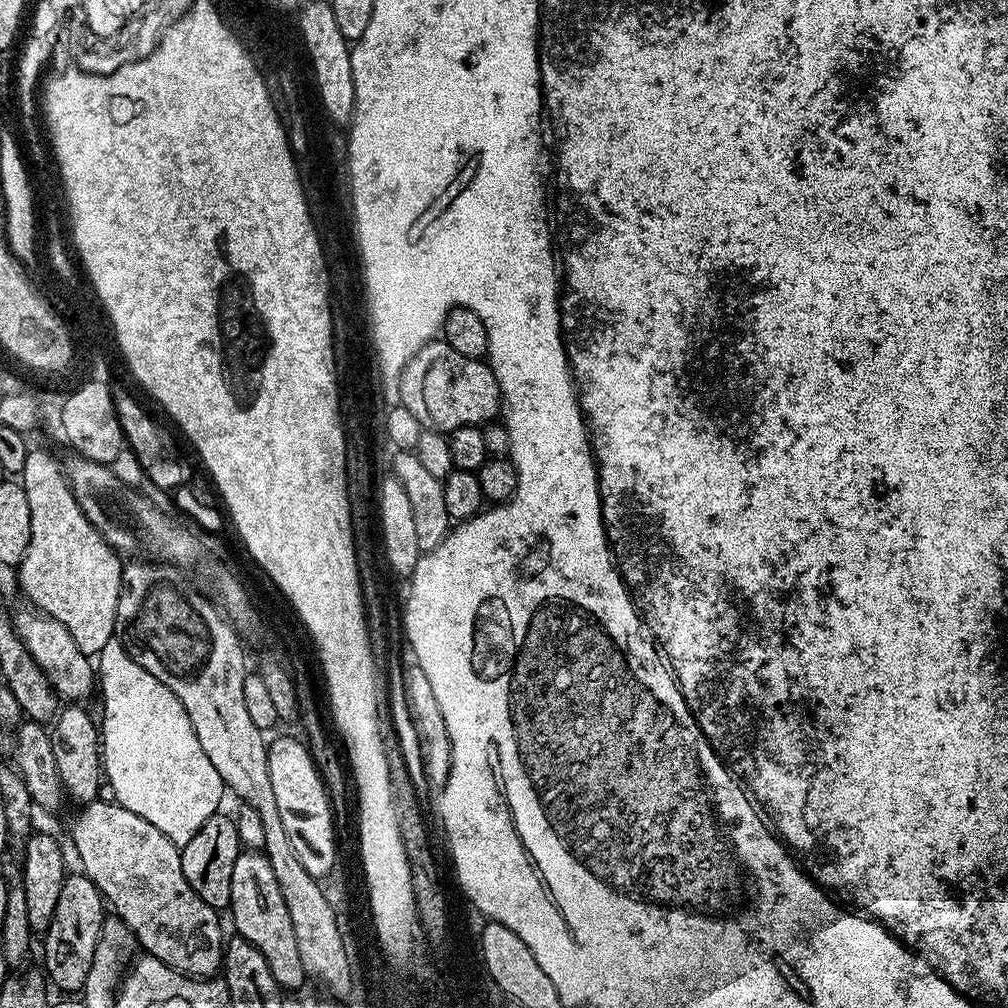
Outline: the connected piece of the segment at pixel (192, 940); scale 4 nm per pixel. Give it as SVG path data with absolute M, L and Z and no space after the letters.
M94 799L79 809L76 821L72 824L72 844L76 847L76 856L80 859L83 875L89 876L94 886L104 897L107 907L112 908L125 928L132 931L135 943L144 947L149 956L158 958L176 972L183 972L193 978L212 978L221 971L224 962L226 935L220 929L217 909L206 906L198 894L186 882L182 874L180 848L158 830L150 826L146 818L138 818L130 810L118 803Z

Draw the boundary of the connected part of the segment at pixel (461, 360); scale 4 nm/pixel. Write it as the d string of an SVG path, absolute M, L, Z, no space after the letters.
M442 338L430 341L414 354L400 375L399 407L420 420L421 429L450 434L459 428L491 424L502 412L500 383L484 360L465 358Z

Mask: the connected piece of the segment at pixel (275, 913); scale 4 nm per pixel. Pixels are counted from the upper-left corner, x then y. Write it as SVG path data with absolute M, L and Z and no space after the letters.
M244 850L234 862L234 874L230 877L230 913L235 935L246 942L258 946L270 974L274 974L277 984L284 990L300 990L306 981L302 966L302 954L298 954L298 938L294 938L294 926L290 922L290 910L278 890L278 878L270 870L270 862L263 851Z

